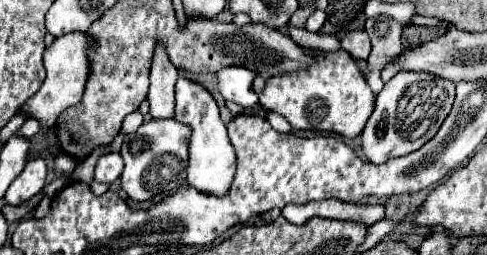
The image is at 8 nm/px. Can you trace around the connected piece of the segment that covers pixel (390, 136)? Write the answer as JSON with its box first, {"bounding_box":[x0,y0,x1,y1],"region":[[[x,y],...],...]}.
{"bounding_box":[361,71,455,163],"region":[[[399,71],[391,77],[381,93],[377,93],[377,105],[361,135],[361,147],[369,163],[385,163],[391,157],[409,155],[423,147],[443,125],[455,99],[455,83],[439,79],[425,71]]]}

